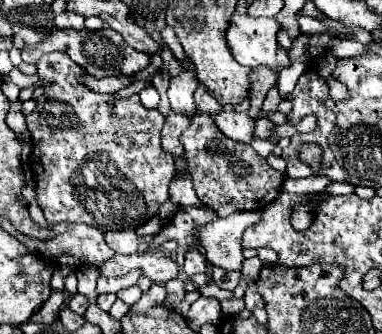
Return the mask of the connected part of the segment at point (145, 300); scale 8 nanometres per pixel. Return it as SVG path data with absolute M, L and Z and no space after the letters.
M153 284L151 286L151 290L149 292L145 292L143 296L141 296L141 300L139 302L135 302L131 308L129 308L129 312L131 314L143 314L143 312L147 312L149 308L153 308L153 306L157 306L157 304L161 304L163 302L163 298L165 298L165 288L163 286L157 286L157 284Z

